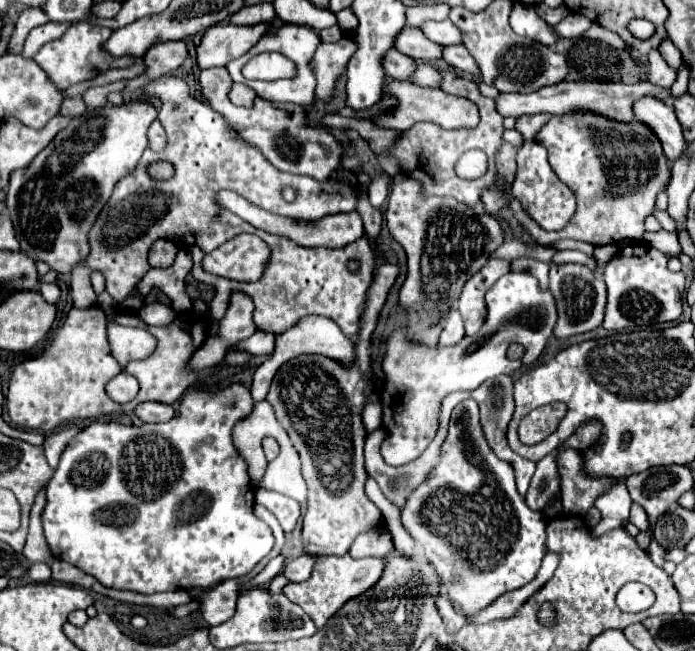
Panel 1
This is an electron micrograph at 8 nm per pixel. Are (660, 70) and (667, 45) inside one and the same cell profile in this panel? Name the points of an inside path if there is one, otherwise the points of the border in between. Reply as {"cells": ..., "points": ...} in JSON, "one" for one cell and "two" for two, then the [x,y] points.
{"cells":"two","points":[[659,50],[661,52],[661,55],[665,58],[665,61],[667,61],[670,66],[677,70]]}

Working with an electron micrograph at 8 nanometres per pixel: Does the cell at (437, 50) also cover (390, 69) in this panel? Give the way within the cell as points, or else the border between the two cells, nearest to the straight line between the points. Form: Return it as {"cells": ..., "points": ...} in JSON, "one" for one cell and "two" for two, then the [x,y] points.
{"cells":"two","points":[[395,48],[397,49],[397,51],[404,53],[407,57],[412,57],[415,61],[418,62]]}

